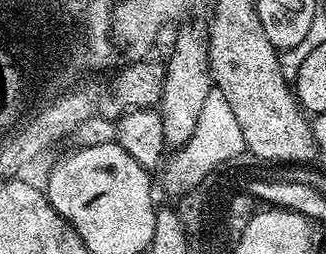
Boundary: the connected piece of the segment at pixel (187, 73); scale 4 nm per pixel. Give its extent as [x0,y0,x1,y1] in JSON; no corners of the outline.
[158,26,214,148]

